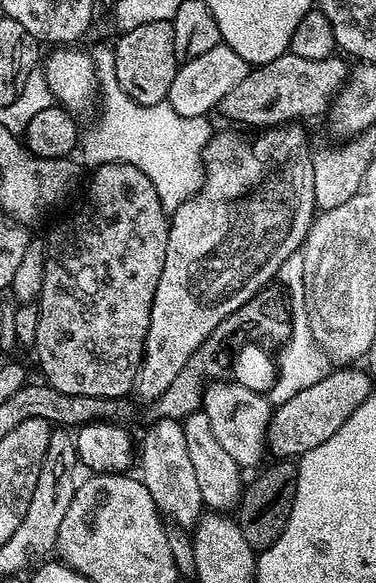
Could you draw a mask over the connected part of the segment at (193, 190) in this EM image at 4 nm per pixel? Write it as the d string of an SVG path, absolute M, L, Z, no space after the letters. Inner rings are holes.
M108 44L97 45L91 49L91 60L97 71L101 114L98 115L93 130L86 137L84 134L83 149L85 145L86 155L139 167L139 171L143 171L143 175L147 175L147 179L155 183L155 191L159 191L159 199L165 210L178 209L187 198L194 197L200 191L205 181L203 150L215 132L214 126L209 126L210 118L184 117L175 112L168 103L135 103L131 95L121 90L119 79L115 79L115 59Z

